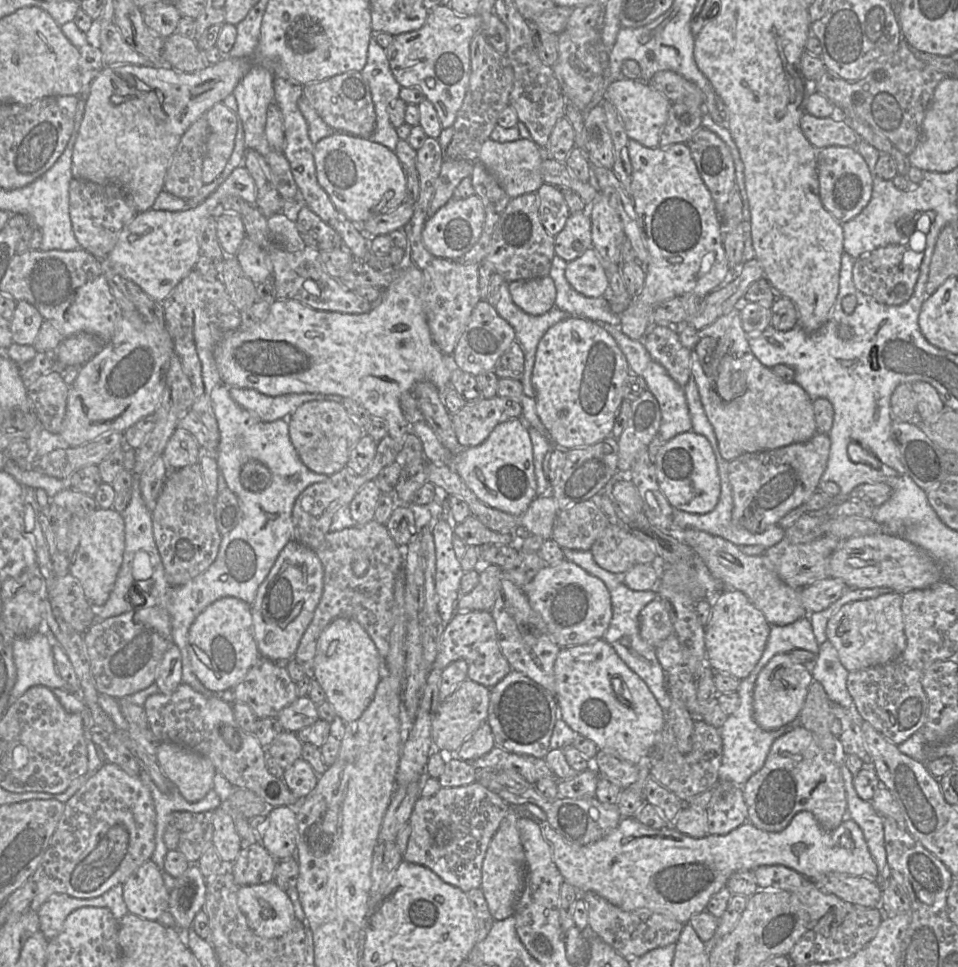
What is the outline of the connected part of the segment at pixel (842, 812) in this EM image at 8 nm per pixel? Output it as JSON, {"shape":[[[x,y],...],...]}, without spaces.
{"shape":[[[802,725],[777,738],[771,746],[763,767],[742,786],[748,809],[748,821],[768,832],[781,832],[800,811],[809,811],[826,830],[834,830],[847,817],[847,798],[841,773],[841,762],[827,759],[810,731]]]}

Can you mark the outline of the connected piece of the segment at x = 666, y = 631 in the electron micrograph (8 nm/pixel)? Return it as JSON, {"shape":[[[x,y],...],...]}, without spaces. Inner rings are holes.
{"shape":[[[660,599],[651,601],[642,609],[639,630],[641,637],[655,648],[675,633],[669,612]]]}

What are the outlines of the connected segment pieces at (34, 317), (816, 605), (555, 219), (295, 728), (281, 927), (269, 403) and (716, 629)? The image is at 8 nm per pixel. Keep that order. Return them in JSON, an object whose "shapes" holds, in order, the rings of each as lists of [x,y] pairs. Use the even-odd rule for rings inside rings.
{"shapes":[[[[16,301],[15,310],[10,320],[10,332],[13,342],[21,345],[32,345],[44,318],[30,303]]],[[[828,577],[800,590],[807,614],[821,612],[850,591],[841,579]]],[[[543,184],[538,190],[539,218],[551,237],[555,237],[565,226],[571,214],[561,190],[551,184]]],[[[298,697],[289,706],[283,708],[276,716],[283,731],[298,732],[311,726],[319,719],[317,706],[307,697]]],[[[274,881],[240,886],[237,904],[250,929],[263,938],[284,935],[296,920],[291,899]]],[[[223,384],[216,386],[211,392],[212,410],[217,421],[220,440],[216,451],[216,463],[218,466],[217,491],[220,493],[228,487],[238,498],[241,518],[238,524],[227,534],[221,536],[221,543],[218,554],[214,562],[202,573],[180,586],[170,585],[165,577],[164,567],[157,549],[152,526],[151,509],[148,508],[142,498],[140,491],[140,477],[132,475],[132,494],[130,501],[124,511],[120,512],[125,526],[125,548],[123,560],[117,574],[114,586],[109,598],[102,606],[94,607],[95,622],[106,618],[118,616],[122,613],[140,610],[147,607],[161,607],[170,616],[172,627],[173,643],[179,648],[182,658],[182,682],[191,686],[195,691],[210,695],[218,694],[222,699],[229,703],[235,702],[232,689],[223,692],[210,692],[194,674],[187,649],[189,628],[196,617],[214,601],[232,596],[239,598],[249,605],[252,605],[256,592],[269,574],[279,553],[285,545],[293,539],[292,510],[297,497],[308,486],[313,483],[327,480],[328,475],[319,474],[311,471],[301,461],[289,436],[289,418],[295,410],[305,402],[312,400],[331,400],[342,403],[343,397],[334,394],[322,393],[288,393],[278,396],[269,396],[255,389],[227,387]],[[250,460],[257,460],[268,467],[272,474],[270,485],[261,492],[252,492],[245,489],[240,481],[242,466]],[[136,584],[137,589],[144,597],[144,603],[134,605],[129,600],[133,598],[133,588]]],[[[727,589],[712,602],[712,611],[705,627],[707,664],[716,672],[742,680],[750,675],[763,655],[771,625],[741,591]]]]}

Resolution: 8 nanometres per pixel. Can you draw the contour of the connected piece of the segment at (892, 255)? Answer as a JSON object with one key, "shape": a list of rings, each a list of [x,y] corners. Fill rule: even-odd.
{"shape":[[[889,244],[861,254],[853,266],[853,283],[865,295],[885,305],[902,305],[914,292],[920,270],[903,266],[902,259],[907,245]]]}

